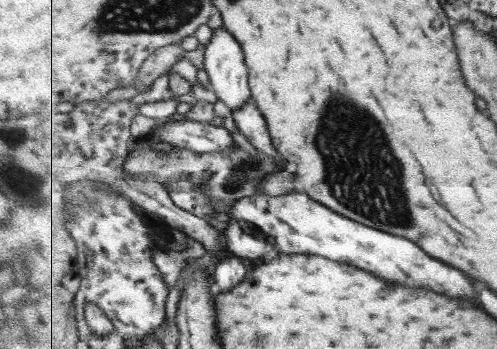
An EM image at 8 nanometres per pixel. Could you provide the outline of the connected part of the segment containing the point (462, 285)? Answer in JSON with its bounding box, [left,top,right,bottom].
[222,189,477,300]

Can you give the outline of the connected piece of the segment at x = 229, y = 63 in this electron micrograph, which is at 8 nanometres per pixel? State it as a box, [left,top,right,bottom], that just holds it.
[204,26,252,111]

